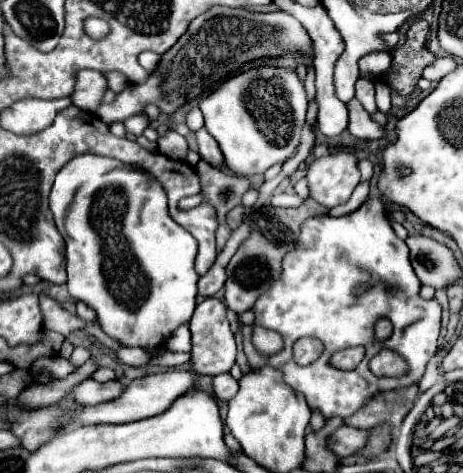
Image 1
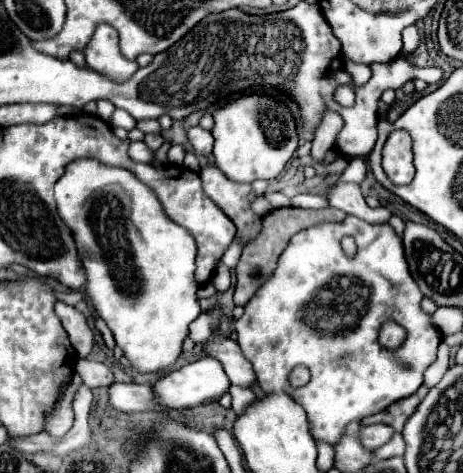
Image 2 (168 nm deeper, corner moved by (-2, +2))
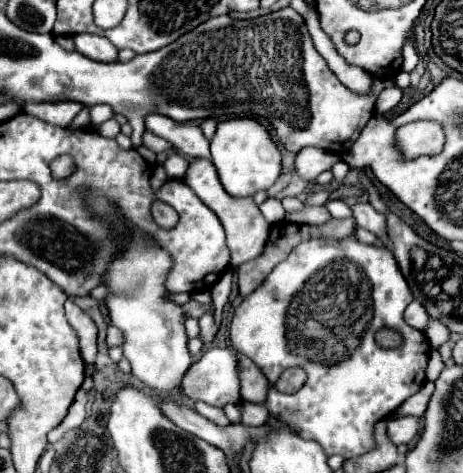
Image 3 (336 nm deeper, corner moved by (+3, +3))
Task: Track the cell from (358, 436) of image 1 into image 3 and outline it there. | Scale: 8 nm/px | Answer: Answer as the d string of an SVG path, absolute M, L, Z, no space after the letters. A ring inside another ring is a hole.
M397 417L389 421L389 437L395 445L411 443L421 431L421 417Z

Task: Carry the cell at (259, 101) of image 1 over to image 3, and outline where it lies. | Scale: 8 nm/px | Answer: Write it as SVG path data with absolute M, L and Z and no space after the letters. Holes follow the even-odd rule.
M255 119L223 121L211 139L213 165L225 191L233 197L253 197L257 191L267 191L281 173L281 153L267 129Z

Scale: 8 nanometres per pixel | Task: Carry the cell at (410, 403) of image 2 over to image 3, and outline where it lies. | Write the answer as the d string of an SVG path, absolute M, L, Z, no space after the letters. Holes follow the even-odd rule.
M427 381L415 395L411 395L397 411L395 411L395 417L403 417L403 415L415 415L415 417L423 417L425 409L427 409L427 403L431 399L435 391L435 385L431 381Z

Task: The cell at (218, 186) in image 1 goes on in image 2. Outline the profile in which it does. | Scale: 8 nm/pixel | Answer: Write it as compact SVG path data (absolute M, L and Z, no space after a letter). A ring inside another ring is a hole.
M219 261L212 279L218 292L226 291L231 285L231 271Z

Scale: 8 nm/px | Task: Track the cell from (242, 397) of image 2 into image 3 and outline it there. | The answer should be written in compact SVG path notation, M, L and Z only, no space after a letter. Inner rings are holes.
M241 401L239 409L243 413L243 423L245 425L265 425L267 423L269 411L265 409L265 405L255 405L255 403Z

